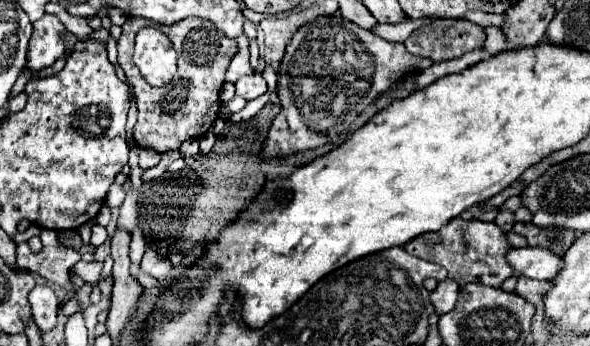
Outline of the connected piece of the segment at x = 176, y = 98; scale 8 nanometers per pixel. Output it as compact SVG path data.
M196 16L184 18L172 26L162 26L160 30L174 42L178 52L178 72L174 80L162 88L152 88L141 76L138 68L132 62L134 38L140 28L154 26L156 22L144 18L128 18L122 26L122 36L118 40L118 64L124 74L130 78L136 98L138 98L138 122L134 126L134 140L142 148L152 148L156 152L178 150L180 144L188 138L202 138L214 124L220 114L220 90L224 84L224 72L238 52L236 40L224 36L210 20L200 20Z

